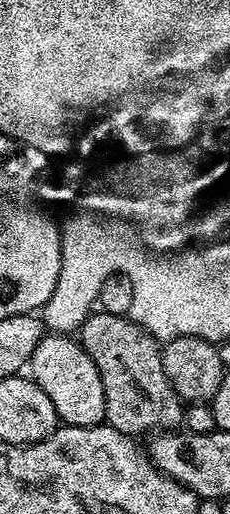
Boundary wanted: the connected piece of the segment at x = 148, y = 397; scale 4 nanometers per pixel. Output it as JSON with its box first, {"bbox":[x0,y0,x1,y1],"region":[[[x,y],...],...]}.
{"bbox":[77,312,185,436],"region":[[[102,312],[87,315],[83,325],[78,327],[77,338],[93,364],[97,364],[105,388],[106,425],[132,436],[175,432],[183,426],[185,406],[165,376],[159,339],[145,332],[145,328],[138,326],[130,316]]]}

